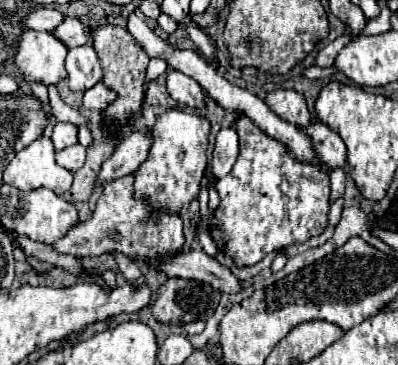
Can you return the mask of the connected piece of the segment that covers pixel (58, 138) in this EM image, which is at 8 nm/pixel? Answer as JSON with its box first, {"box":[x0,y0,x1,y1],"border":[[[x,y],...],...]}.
{"box":[51,123,77,151],"border":[[[55,123],[51,141],[53,141],[57,151],[61,151],[69,145],[75,145],[77,143],[77,127],[71,123]]]}

